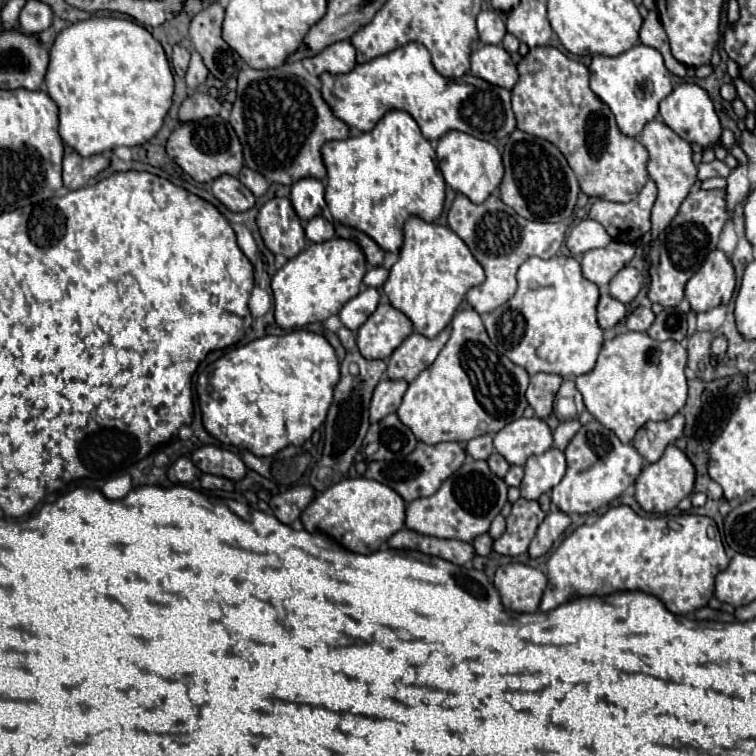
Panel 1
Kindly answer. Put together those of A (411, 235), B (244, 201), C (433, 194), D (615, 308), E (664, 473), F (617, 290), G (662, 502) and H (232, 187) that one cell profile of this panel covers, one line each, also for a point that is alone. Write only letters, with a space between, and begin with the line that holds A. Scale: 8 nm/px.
A
B H
C
D
E G
F

